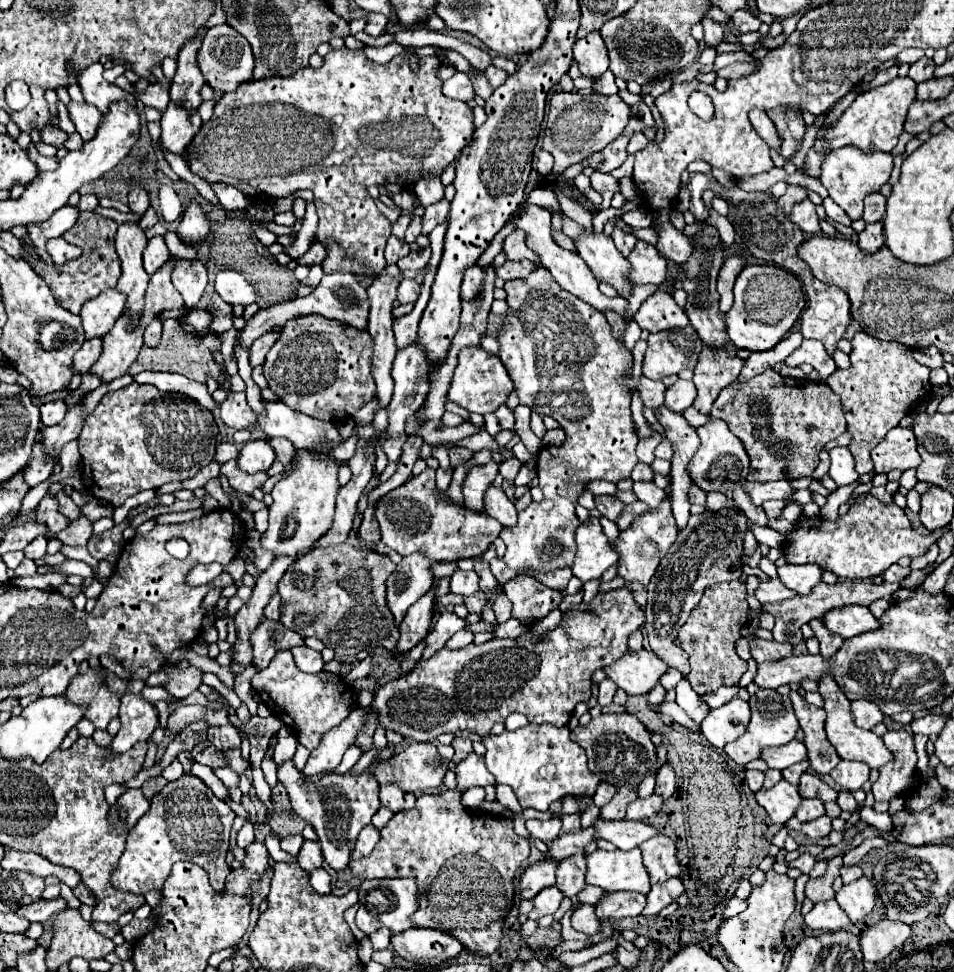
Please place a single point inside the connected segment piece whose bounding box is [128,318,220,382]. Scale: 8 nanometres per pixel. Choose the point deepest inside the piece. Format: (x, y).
(177, 352)

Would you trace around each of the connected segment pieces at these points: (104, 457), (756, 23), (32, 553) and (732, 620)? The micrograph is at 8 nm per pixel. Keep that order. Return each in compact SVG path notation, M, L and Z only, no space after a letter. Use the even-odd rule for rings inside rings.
M136 384L108 392L92 416L86 418L84 428L80 432L80 456L82 456L82 480L86 490L110 504L110 506L122 506L126 498L142 492L142 490L156 490L162 484L174 482L174 480L188 480L198 470L210 464L216 452L218 444L218 426L214 422L214 416L208 408L200 406L196 400L176 394L176 392L162 392L156 386Z
M738 10L738 12L732 16L732 20L734 20L734 26L736 26L742 34L746 34L746 32L756 32L756 30L760 30L760 26L762 26L760 18L756 18L756 16L752 16L752 14L744 12L744 10Z
M36 538L36 540L32 540L32 542L24 548L26 558L30 558L30 560L38 560L38 558L42 558L42 556L46 554L46 544L48 544L46 538Z
M734 580L714 584L704 590L702 600L692 610L676 638L678 644L690 654L692 672L688 674L688 682L698 694L714 692L720 686L734 686L748 670L746 662L740 660L736 654L736 638L740 638L740 628L746 624L748 624L746 584Z

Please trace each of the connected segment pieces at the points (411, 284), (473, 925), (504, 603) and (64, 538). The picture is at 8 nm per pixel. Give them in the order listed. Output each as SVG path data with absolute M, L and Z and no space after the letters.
M404 278L402 284L398 286L398 302L400 304L414 304L420 296L420 286L412 278Z
M474 752L456 765L456 790L446 790L437 794L422 794L416 798L416 806L410 812L398 812L382 828L380 840L370 852L370 856L352 860L352 874L362 874L364 878L400 878L416 874L416 884L420 886L420 910L412 914L414 926L426 926L444 930L454 938L460 938L462 946L472 950L478 956L488 956L500 948L502 926L512 908L514 900L514 874L520 864L530 854L530 844L526 838L518 836L512 828L512 820L504 816L480 814L472 816L461 803L462 790L487 784L496 785L494 776L484 766L484 760Z
M500 594L498 598L496 598L496 602L494 602L494 614L496 614L496 620L502 624L502 622L506 622L508 618L510 618L510 602L508 602L508 598L504 596L504 594Z
M80 516L78 520L70 522L70 526L64 528L56 538L68 546L86 546L90 536L92 536L92 522Z

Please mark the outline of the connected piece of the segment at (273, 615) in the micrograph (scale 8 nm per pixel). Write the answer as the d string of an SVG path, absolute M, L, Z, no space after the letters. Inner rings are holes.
M278 594L272 596L272 600L268 602L268 606L266 606L266 610L264 610L264 616L266 616L268 620L278 620L278 618L280 618L280 596L278 596Z

